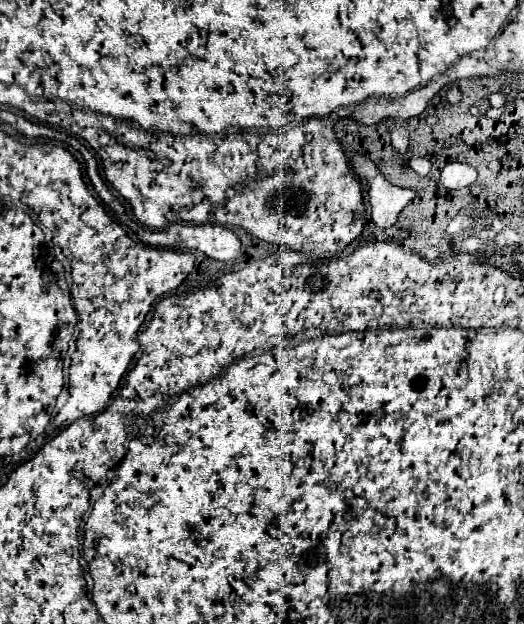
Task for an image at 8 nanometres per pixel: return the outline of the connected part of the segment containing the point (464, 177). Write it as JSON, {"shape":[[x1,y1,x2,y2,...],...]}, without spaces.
{"shape":[[449,162,443,170,441,170,441,184,445,188,465,188,469,184,473,184,477,180,477,170,469,164,461,164,461,162]]}

